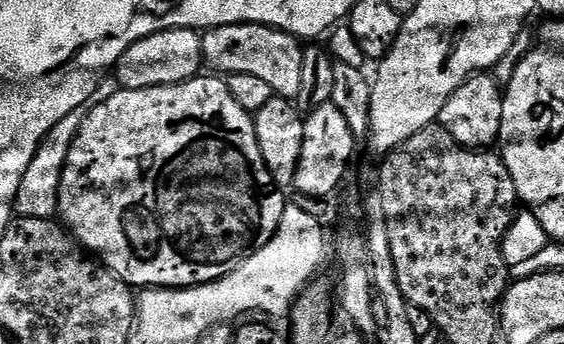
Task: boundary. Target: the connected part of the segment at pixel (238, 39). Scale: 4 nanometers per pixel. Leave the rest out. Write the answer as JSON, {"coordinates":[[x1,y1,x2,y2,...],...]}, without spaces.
{"coordinates":[[226,25,216,29,208,29,202,34,203,59,208,66,212,65,214,72,219,75,233,73,248,73,257,75,257,79,265,79,269,87,273,87,276,95,295,99,301,91,302,65,304,46,300,38,294,37,280,29,270,29,267,25]]}

